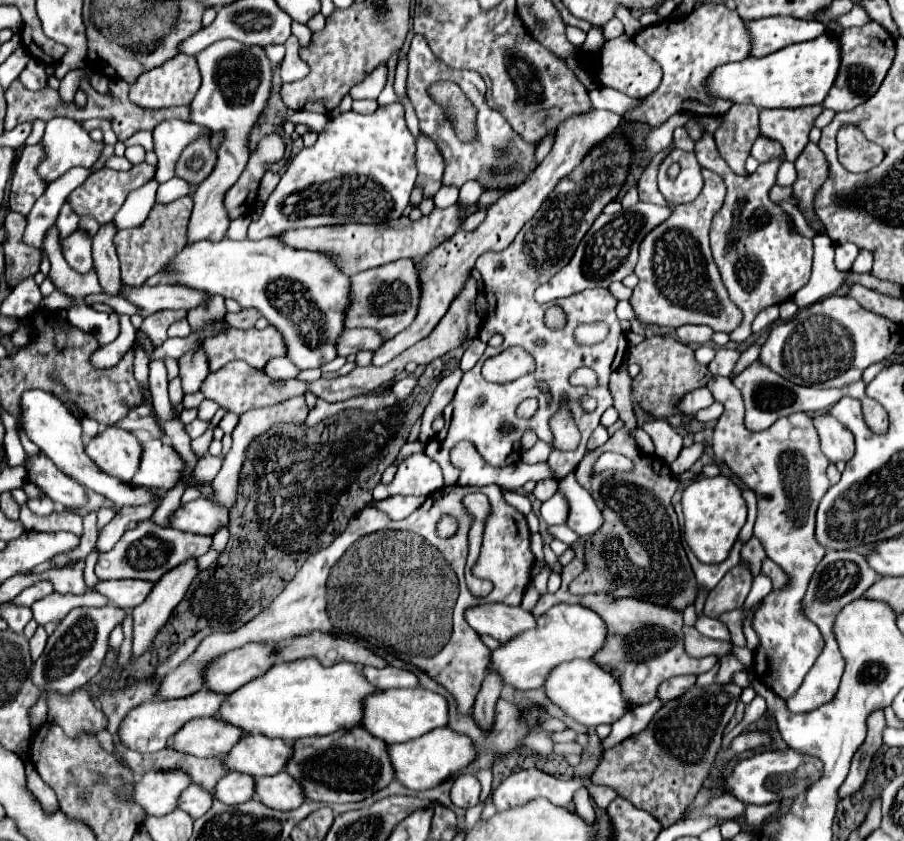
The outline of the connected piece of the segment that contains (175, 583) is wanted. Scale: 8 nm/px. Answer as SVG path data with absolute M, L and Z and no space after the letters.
M185 560L185 564L181 564L181 568L173 568L173 572L167 572L155 586L153 590L149 592L149 596L145 598L145 602L137 608L133 608L133 620L135 620L135 626L133 626L133 658L145 654L149 650L149 646L153 644L155 640L155 634L159 632L161 626L165 626L165 622L169 620L173 608L181 602L181 598L185 596L191 580L199 574L199 566L197 566L197 560Z

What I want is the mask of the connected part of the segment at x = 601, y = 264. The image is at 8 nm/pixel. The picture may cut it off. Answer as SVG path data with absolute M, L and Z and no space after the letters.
M637 202L629 210L621 210L613 216L601 214L581 244L577 246L571 262L563 266L547 284L539 286L535 292L537 302L551 302L557 298L573 296L577 292L583 292L587 288L597 288L597 286L609 286L615 280L623 280L625 276L633 274L635 264L637 264L637 248L641 240L651 232L657 224L661 224L669 216L669 208L657 206L657 204L647 204L647 202Z

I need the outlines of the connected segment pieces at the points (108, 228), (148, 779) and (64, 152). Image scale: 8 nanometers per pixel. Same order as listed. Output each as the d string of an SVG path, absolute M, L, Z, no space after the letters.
M109 222L101 226L97 236L93 238L93 264L99 274L99 284L103 288L103 294L107 296L119 296L121 294L121 278L119 278L119 260L113 246L115 226Z
M181 770L147 772L135 782L133 800L145 810L145 816L165 816L175 810L179 794L189 784L189 774Z
M53 118L47 122L45 136L41 140L49 152L37 172L53 182L73 166L91 168L100 157L105 142L94 142L81 122L69 118Z

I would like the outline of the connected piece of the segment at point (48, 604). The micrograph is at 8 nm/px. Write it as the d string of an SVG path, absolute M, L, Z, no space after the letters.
M91 590L81 596L51 592L49 596L45 596L33 604L33 612L35 612L37 624L47 624L47 622L57 622L57 620L65 618L69 614L69 610L73 610L77 606L105 606L107 602L109 600L105 600L105 596L91 592Z

